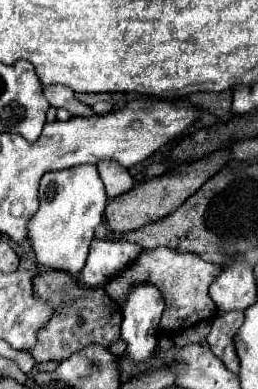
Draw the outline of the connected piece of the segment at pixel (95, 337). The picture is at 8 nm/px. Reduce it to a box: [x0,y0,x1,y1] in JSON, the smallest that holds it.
[24,270,120,362]

